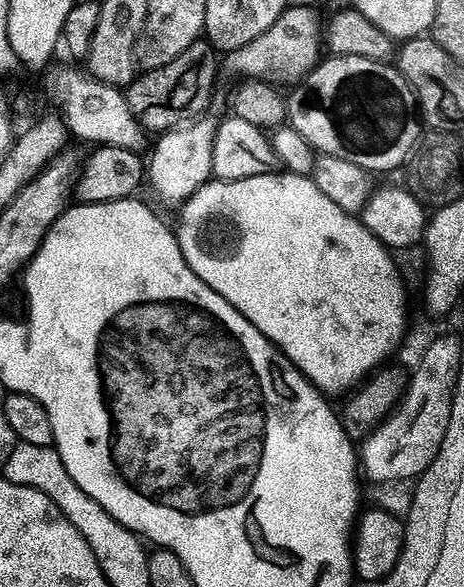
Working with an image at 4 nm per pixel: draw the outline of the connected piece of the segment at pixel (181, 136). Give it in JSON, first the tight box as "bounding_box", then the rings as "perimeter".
{"bounding_box":[147,116,218,208],"perimeter":[[[198,116],[188,124],[165,131],[156,139],[158,142],[154,144],[149,158],[147,154],[147,186],[157,193],[159,201],[173,208],[180,207],[204,182],[210,181],[213,172],[211,148],[218,119],[205,117],[209,116]]]}

